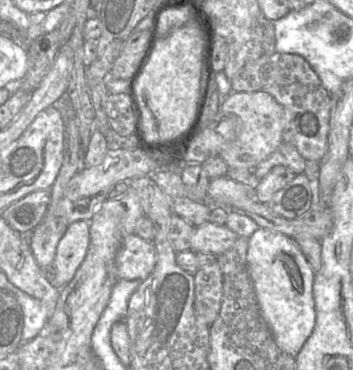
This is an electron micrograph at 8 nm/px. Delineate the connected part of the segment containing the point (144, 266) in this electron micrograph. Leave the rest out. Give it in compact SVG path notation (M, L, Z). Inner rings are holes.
M136 234L127 236L116 255L116 273L119 280L147 279L154 271L157 253L153 242Z

